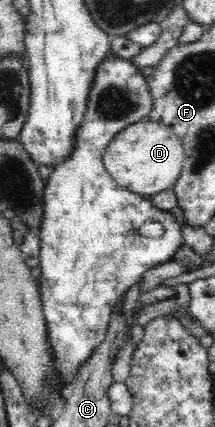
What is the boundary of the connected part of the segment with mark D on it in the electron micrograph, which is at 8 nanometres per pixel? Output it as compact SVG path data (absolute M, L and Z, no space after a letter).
M149 120L124 128L103 154L104 166L118 186L150 198L173 188L180 176L184 159L185 151L180 138L168 127Z

